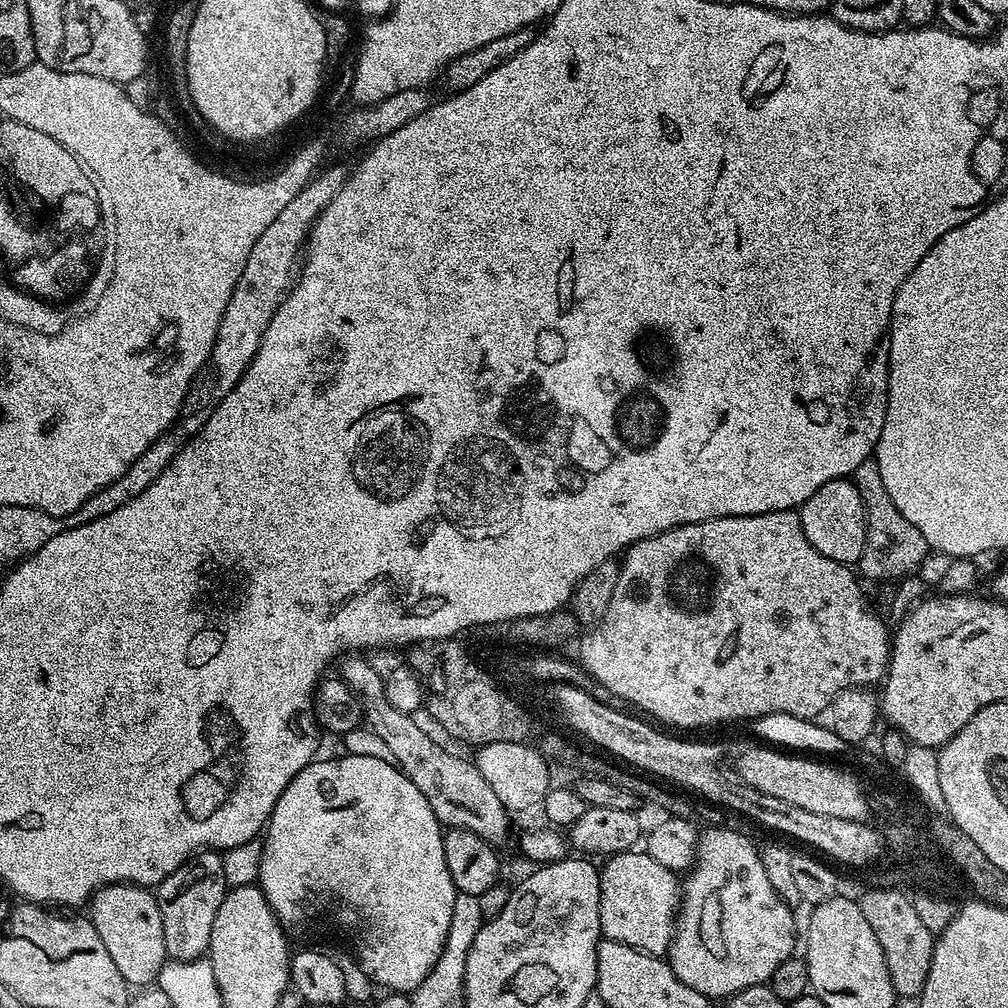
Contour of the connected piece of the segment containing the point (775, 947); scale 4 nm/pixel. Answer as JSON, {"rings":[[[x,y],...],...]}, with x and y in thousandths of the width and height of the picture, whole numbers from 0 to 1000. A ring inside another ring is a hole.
{"rings":[[[702,821],[693,826],[692,836],[690,838],[690,848],[688,856],[683,870],[677,873],[677,892],[673,897],[673,904],[669,914],[669,924],[667,926],[667,937],[663,939],[661,945],[661,954],[669,962],[671,969],[681,978],[685,978],[688,982],[692,982],[692,986],[703,990],[721,990],[727,988],[730,984],[740,982],[740,978],[748,978],[749,976],[763,975],[768,966],[768,962],[772,962],[772,958],[776,958],[776,954],[780,954],[791,943],[792,940],[792,921],[790,925],[790,913],[786,910],[787,902],[771,887],[764,874],[760,871],[760,864],[756,859],[756,851],[754,850],[754,841],[749,837],[746,838],[740,830],[734,825],[725,825],[722,821]]]}

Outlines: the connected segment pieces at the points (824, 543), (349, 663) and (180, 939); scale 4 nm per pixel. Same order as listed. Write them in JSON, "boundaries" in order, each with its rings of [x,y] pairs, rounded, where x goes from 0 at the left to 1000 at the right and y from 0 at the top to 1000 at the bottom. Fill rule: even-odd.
{"boundaries":[[[[844,475],[824,476],[812,482],[812,486],[808,486],[804,494],[800,494],[800,498],[794,501],[792,507],[796,526],[804,542],[808,542],[812,550],[842,562],[852,557],[857,541],[857,503]]],[[[357,649],[342,650],[335,659],[336,672],[353,688],[360,715],[388,743],[392,758],[404,768],[427,797],[439,820],[466,823],[489,839],[504,829],[506,807],[469,755],[462,755],[437,740],[404,706],[391,704],[382,690],[380,670]]],[[[212,843],[196,845],[156,878],[154,890],[161,910],[162,935],[170,953],[195,952],[205,945],[212,910],[225,884],[219,848]]]]}

